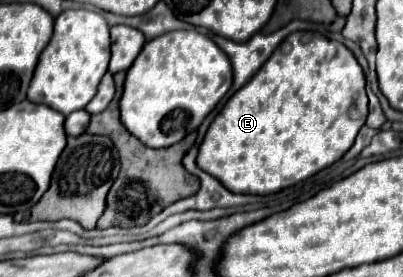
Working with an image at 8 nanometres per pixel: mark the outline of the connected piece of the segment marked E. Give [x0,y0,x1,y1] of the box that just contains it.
[196,32,368,194]

